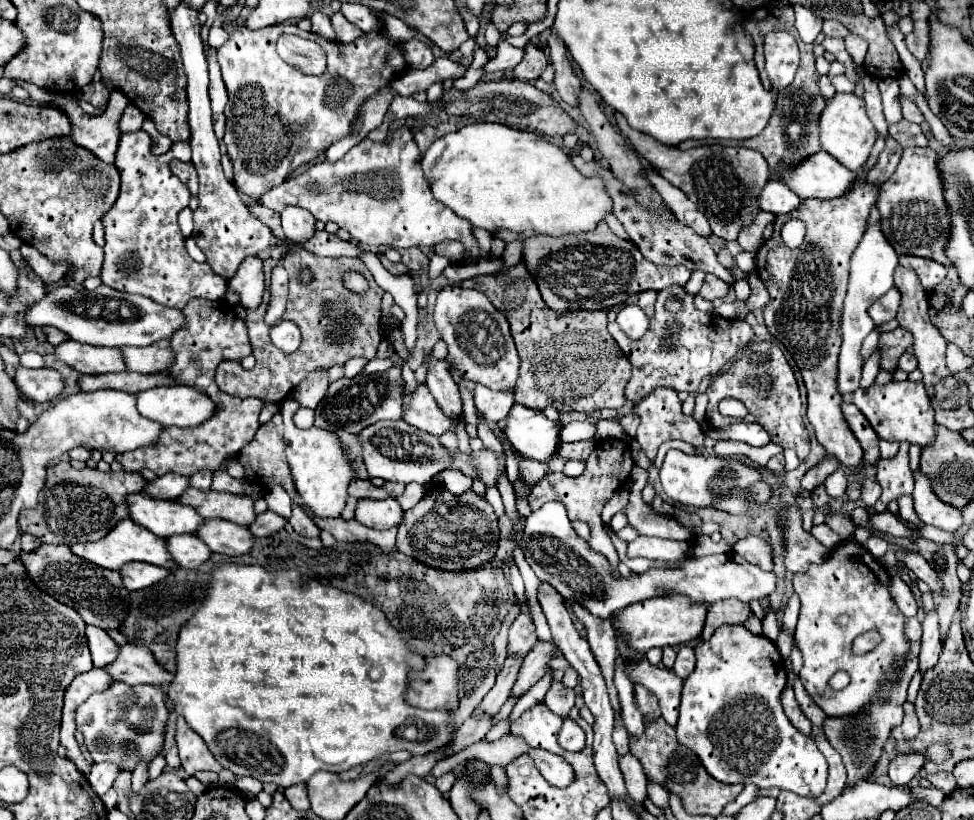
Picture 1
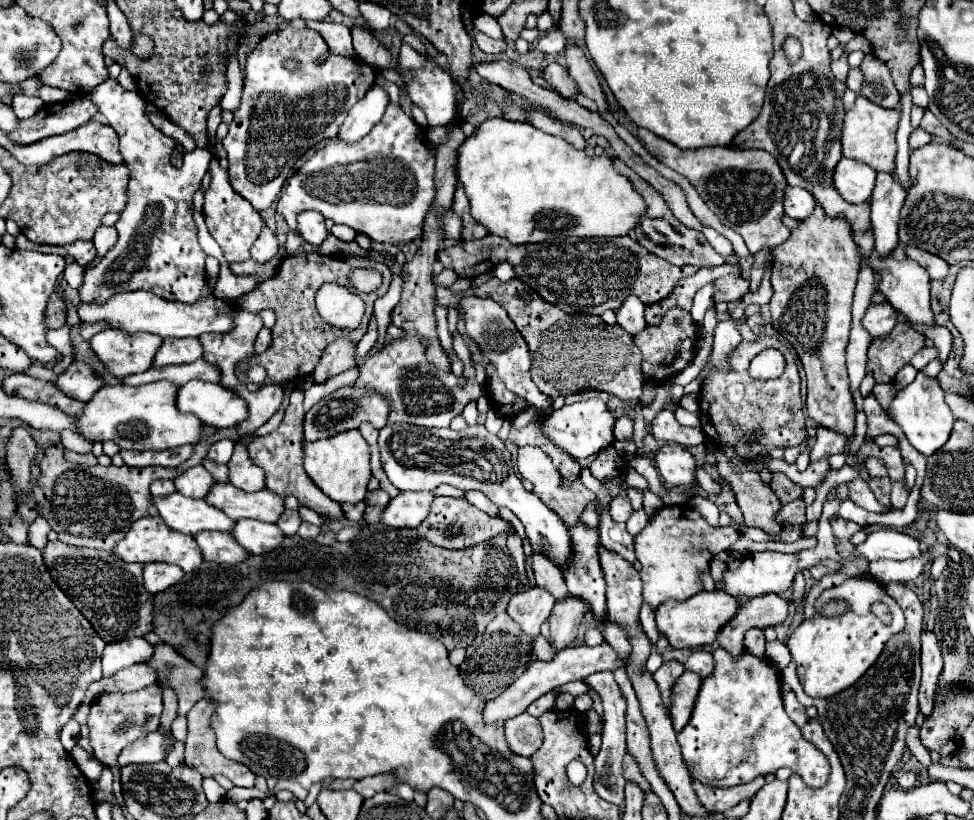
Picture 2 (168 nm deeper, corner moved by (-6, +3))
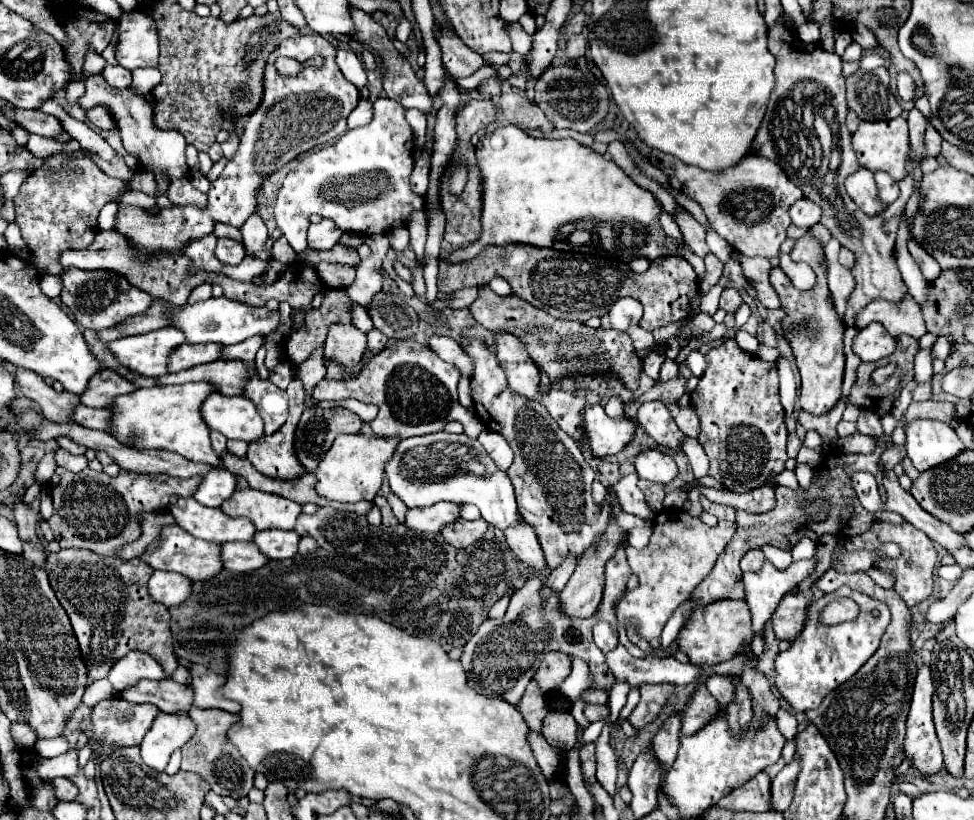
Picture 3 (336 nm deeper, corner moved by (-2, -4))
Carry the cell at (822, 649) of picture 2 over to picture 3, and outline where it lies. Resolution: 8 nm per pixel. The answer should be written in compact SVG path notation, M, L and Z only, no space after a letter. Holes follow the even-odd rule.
M842 587L840 591L824 595L822 599L818 599L810 605L806 625L804 625L802 633L796 637L796 641L790 645L790 649L784 653L778 653L776 663L774 663L776 689L780 691L780 695L790 703L790 707L796 713L816 709L820 705L820 701L832 689L836 689L838 685L848 681L874 655L888 623L890 623L890 609L882 601L876 601L864 593L858 593L850 587ZM838 597L850 597L852 601L858 603L858 607L860 607L858 619L840 623L840 625L822 625L818 621L820 611ZM874 609L880 611L880 617L872 617L870 611L874 611Z

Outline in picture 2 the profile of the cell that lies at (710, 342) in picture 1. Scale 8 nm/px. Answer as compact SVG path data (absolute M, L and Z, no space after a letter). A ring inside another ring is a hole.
M670 308L666 316L660 320L660 324L646 326L642 332L634 334L632 338L634 338L634 344L642 348L642 374L646 384L664 384L672 380L672 376L678 374L678 370L674 372L672 362L678 356L684 356L684 368L686 368L694 362L694 356L698 350L698 326L692 320L690 312L682 308ZM676 318L684 318L684 322L676 324Z

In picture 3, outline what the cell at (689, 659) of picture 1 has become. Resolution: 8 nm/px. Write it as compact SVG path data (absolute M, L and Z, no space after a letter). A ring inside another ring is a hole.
M710 673L706 677L706 687L722 707L728 707L734 701L736 691L732 689L732 683L730 683L728 677L718 675L718 673Z

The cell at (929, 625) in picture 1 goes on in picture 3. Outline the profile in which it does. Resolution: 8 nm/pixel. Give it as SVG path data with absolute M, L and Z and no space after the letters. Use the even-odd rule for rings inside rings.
M922 665L922 669L918 671L918 677L916 677L916 683L914 683L914 695L912 695L912 703L910 703L910 711L908 711L904 755L906 755L906 759L910 759L910 763L912 763L910 767L920 771L926 777L936 775L942 769L942 751L940 751L940 743L938 743L934 723L932 723L932 693L934 693L934 683L932 683L930 667Z

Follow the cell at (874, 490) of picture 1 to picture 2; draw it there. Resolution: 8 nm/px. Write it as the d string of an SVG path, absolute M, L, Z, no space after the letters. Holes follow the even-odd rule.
M868 458L866 468L868 468L870 478L884 478L884 476L888 474L888 472L886 472L886 466L884 466L880 460L876 460L876 458Z

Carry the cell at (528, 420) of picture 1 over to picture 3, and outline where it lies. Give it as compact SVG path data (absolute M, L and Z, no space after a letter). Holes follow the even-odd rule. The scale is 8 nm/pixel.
M590 405L584 411L586 423L586 439L590 443L590 451L596 457L616 455L626 445L630 445L636 437L636 423L630 417L612 419L604 413L604 407Z

